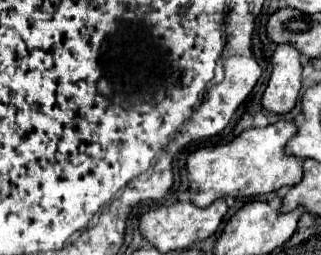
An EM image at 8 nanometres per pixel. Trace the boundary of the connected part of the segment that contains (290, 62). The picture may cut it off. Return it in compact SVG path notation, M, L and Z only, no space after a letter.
M278 44L272 54L272 74L262 94L262 106L274 114L286 114L296 106L302 90L302 62L294 46Z

